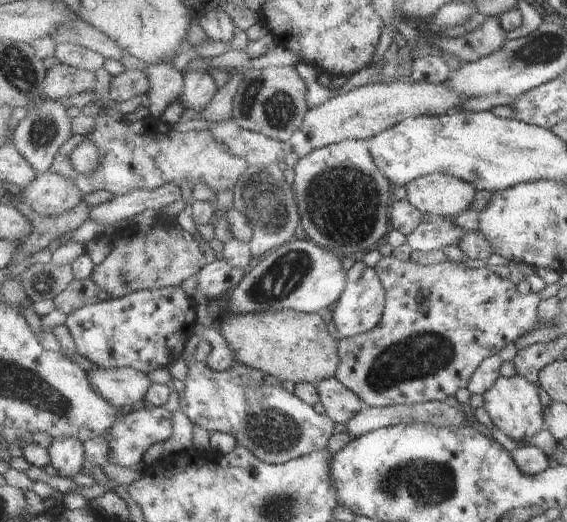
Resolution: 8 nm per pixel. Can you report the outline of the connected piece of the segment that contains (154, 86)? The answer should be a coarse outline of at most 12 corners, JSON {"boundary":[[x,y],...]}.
{"boundary":[[172,62],[149,66],[149,110],[161,120],[181,101],[184,75]]}

